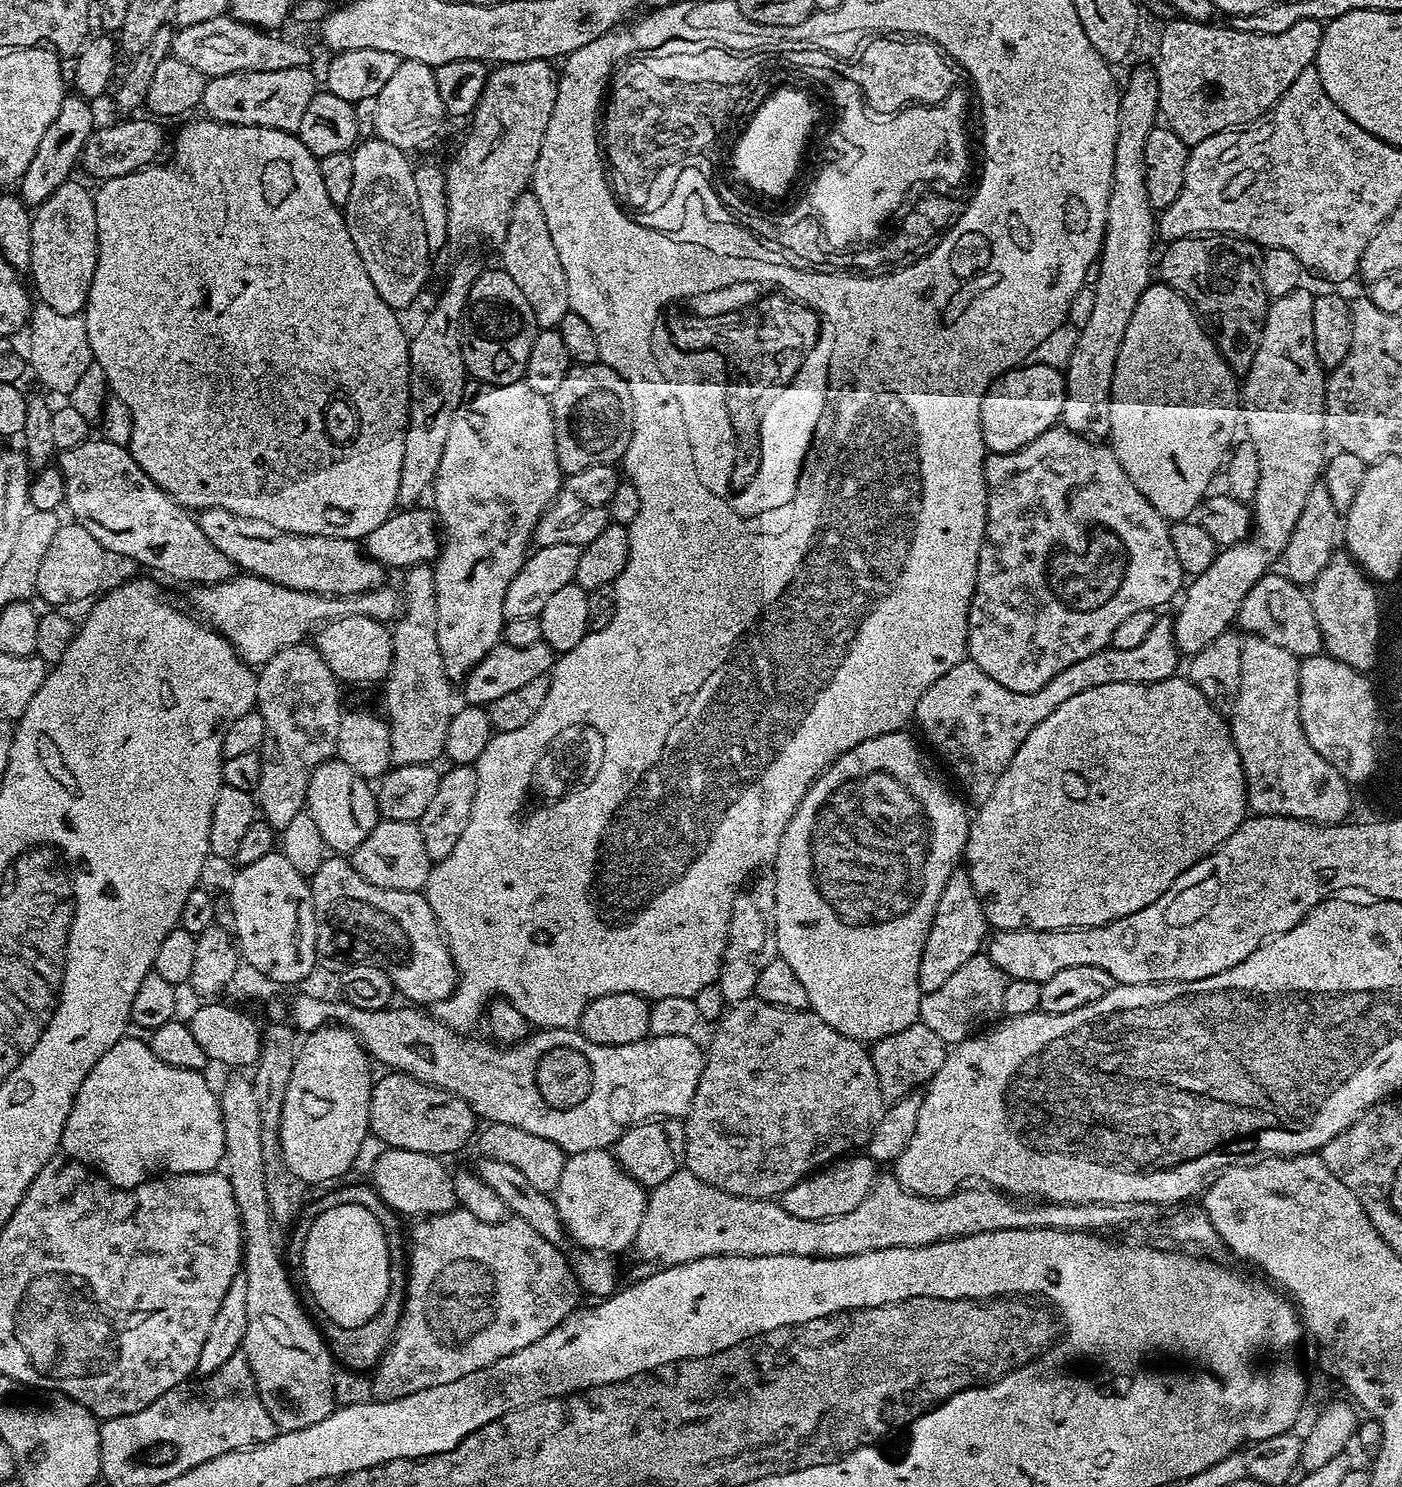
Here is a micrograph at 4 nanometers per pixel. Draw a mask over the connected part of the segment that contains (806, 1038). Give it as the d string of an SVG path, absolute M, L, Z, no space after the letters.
M755 998L740 1000L725 1011L719 1021L720 1029L712 1040L712 1045L706 1048L704 1068L701 1070L698 1084L694 1090L694 1098L690 1102L686 1115L683 1117L684 1126L684 1158L683 1167L694 1178L714 1186L731 1196L747 1196L749 1200L770 1200L783 1197L790 1186L794 1186L805 1176L833 1163L837 1158L851 1153L859 1146L867 1145L872 1137L874 1126L882 1118L886 1110L886 1101L882 1090L878 1090L878 1074L874 1074L874 1062L871 1051L861 1041L851 1040L834 1030L818 1014L811 1010L795 1012L789 1008L770 1006Z

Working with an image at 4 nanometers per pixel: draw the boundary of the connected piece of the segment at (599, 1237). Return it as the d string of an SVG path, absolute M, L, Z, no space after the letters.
M606 1148L571 1153L565 1159L554 1199L567 1239L573 1240L577 1249L601 1254L617 1254L635 1245L638 1226L642 1226L642 1214L648 1205L644 1185L622 1171L615 1155Z

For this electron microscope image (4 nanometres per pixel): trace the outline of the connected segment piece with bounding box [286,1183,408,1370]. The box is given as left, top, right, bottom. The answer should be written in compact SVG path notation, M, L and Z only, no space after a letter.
M348 1184L340 1193L328 1192L325 1196L320 1196L317 1200L312 1200L304 1209L299 1209L294 1223L291 1225L292 1237L286 1244L286 1267L290 1273L291 1279L296 1282L303 1281L304 1270L302 1267L302 1253L304 1251L304 1239L318 1214L330 1210L336 1204L361 1204L378 1218L378 1222L384 1227L386 1234L386 1246L388 1247L388 1257L390 1258L390 1286L386 1294L386 1302L382 1302L382 1310L370 1318L370 1322L362 1322L362 1326L353 1328L343 1328L333 1322L333 1320L321 1319L318 1324L318 1331L324 1338L329 1352L332 1353L332 1359L337 1365L353 1370L372 1370L380 1363L381 1356L388 1349L388 1344L396 1332L396 1327L400 1321L400 1312L404 1308L404 1298L408 1287L408 1256L406 1255L406 1232L400 1229L402 1223L401 1217L389 1208L383 1200L380 1199L376 1189L364 1184Z

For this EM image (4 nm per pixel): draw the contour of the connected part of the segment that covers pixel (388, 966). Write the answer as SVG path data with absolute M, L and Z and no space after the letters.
M329 855L322 862L322 866L318 866L318 870L310 877L310 887L312 890L312 909L314 910L314 922L316 923L316 955L321 961L324 960L344 960L343 962L351 962L354 964L373 964L382 970L386 970L386 974L390 974L390 982L393 989L397 993L400 992L405 996L405 1001L411 1002L416 1006L435 1006L440 1001L452 995L452 991L456 988L457 974L456 963L452 960L452 955L448 949L448 941L444 938L444 933L440 930L440 922L437 920L434 910L430 906L427 895L423 891L407 892L406 890L386 890L382 886L374 886L370 882L366 882L366 878L362 878L362 874L358 874L358 870L354 870L354 866L343 855Z

